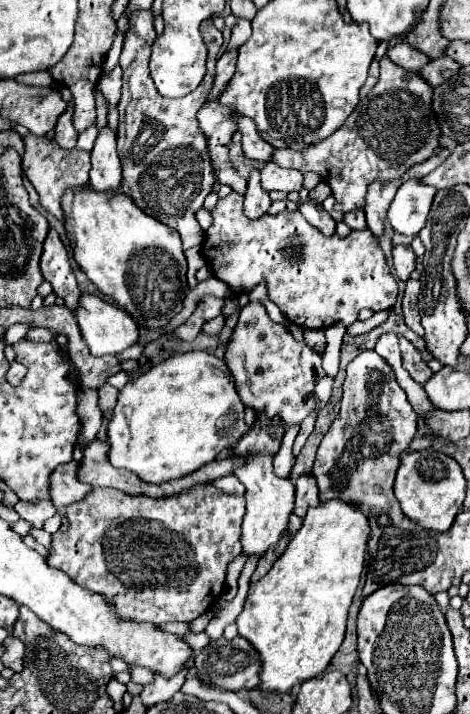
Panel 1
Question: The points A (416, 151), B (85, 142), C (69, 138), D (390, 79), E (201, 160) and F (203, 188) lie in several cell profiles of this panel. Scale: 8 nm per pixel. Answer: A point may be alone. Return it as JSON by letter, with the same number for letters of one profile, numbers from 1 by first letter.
{"A":1,"B":2,"C":3,"D":1,"E":4,"F":4}

